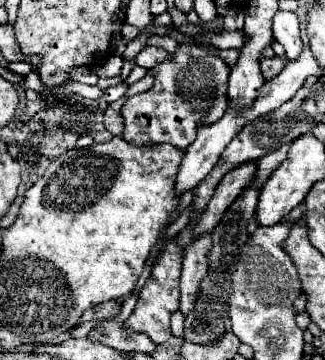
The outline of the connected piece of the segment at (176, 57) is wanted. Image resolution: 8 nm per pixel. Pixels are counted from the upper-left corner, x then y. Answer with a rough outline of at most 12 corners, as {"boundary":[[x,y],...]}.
{"boundary":[[181,42],[125,100],[133,146],[187,150],[229,106],[231,68]]}

